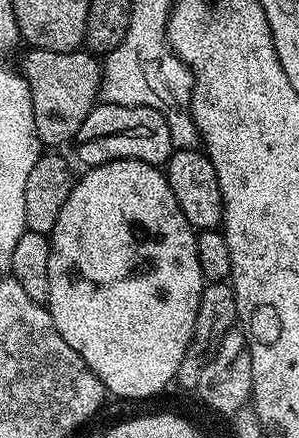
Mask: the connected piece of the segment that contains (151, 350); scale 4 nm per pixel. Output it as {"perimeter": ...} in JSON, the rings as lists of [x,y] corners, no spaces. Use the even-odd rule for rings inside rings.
{"perimeter":[[[113,159],[101,165],[93,165],[84,172],[88,173],[81,177],[79,174],[73,184],[70,199],[62,203],[62,211],[58,211],[58,223],[54,223],[50,234],[50,295],[46,308],[54,319],[54,327],[58,327],[58,335],[62,335],[62,339],[66,339],[66,343],[78,351],[86,367],[94,371],[111,396],[113,393],[116,397],[152,397],[175,382],[178,367],[192,348],[192,332],[206,284],[204,272],[198,263],[197,234],[186,215],[182,215],[182,207],[178,207],[178,199],[174,199],[174,191],[170,191],[167,176],[157,166],[141,161]]]}

